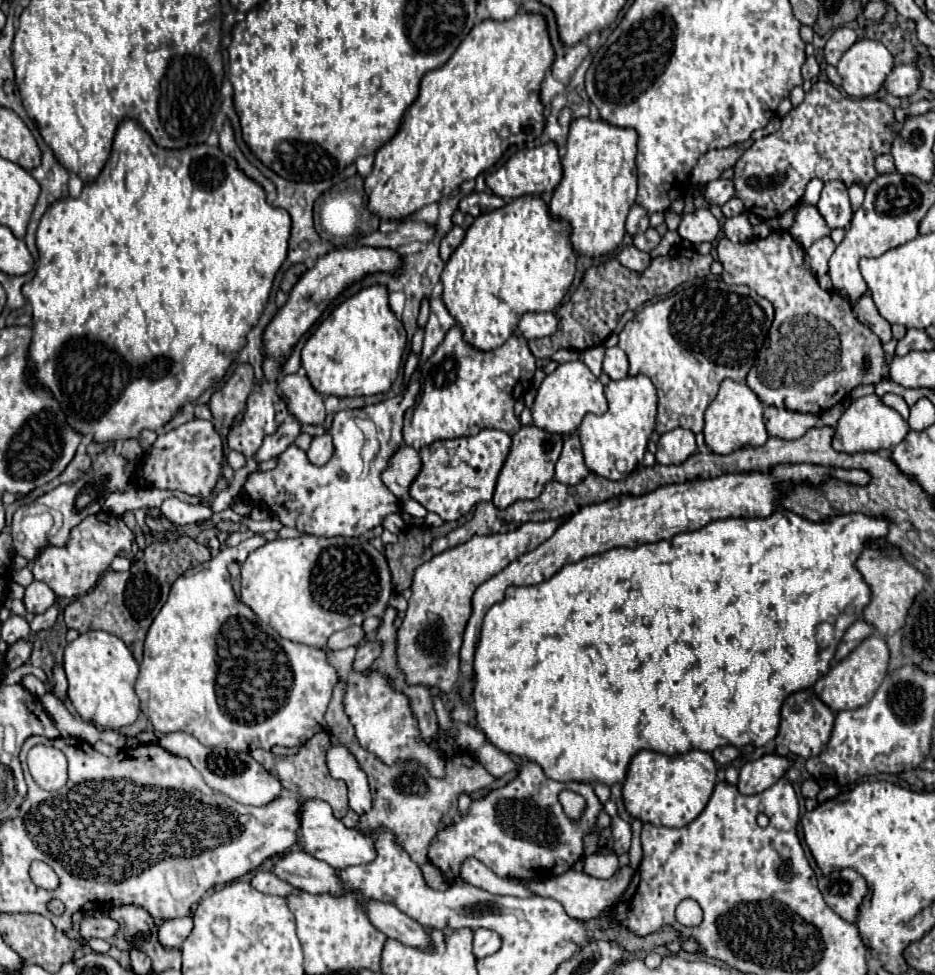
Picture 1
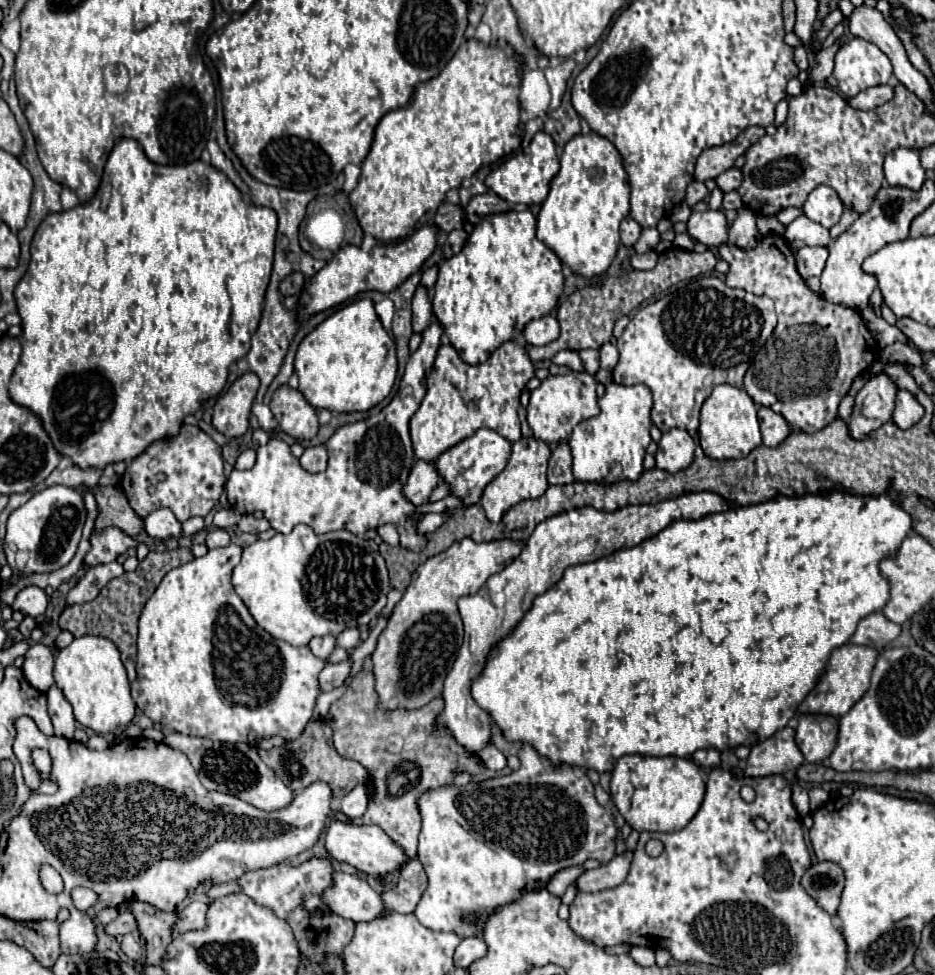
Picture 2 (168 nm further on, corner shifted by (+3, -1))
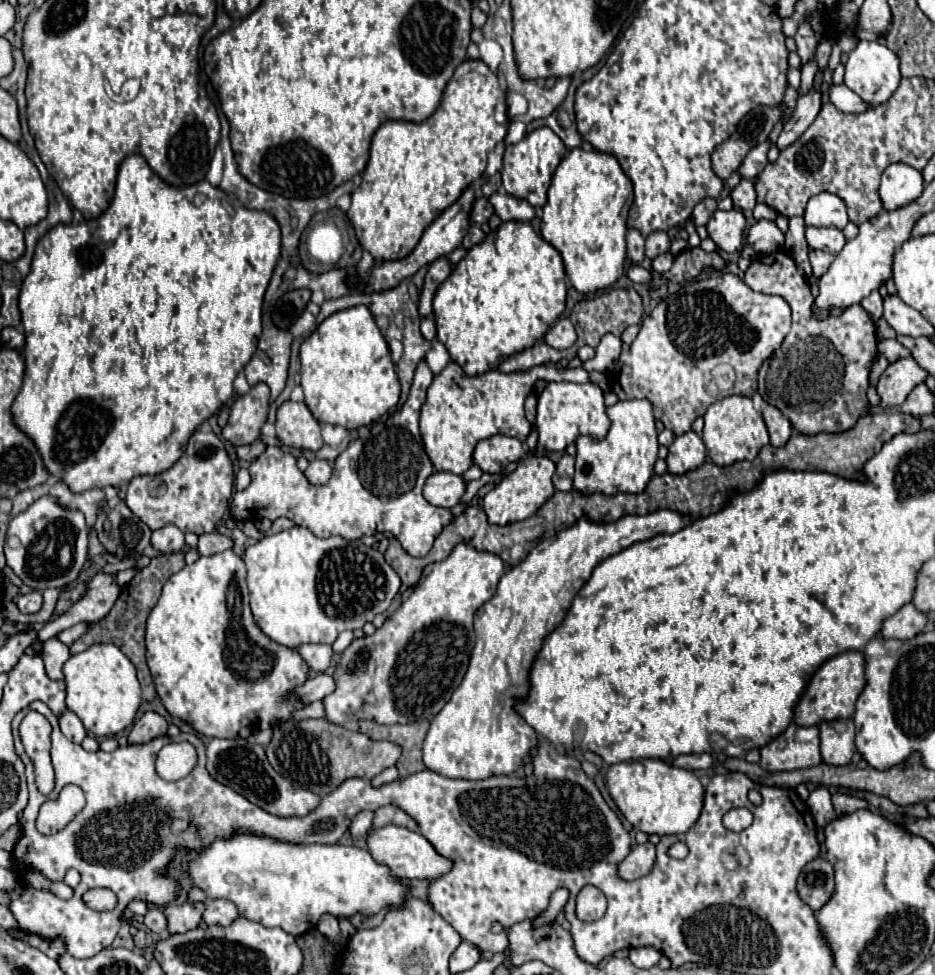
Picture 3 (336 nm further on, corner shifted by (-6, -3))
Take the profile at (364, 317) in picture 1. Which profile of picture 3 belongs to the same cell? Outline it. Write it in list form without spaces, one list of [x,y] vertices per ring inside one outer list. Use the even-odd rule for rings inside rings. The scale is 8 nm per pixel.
[[[352,306],[328,316],[300,346],[300,386],[306,396],[306,406],[320,424],[334,424],[354,430],[378,420],[398,404],[400,382],[390,360],[386,338],[380,334],[370,310],[366,306]]]

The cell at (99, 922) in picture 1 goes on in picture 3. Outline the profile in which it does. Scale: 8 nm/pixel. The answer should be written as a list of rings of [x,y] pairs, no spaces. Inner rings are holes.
[[[160,908],[150,910],[150,912],[144,916],[144,924],[146,924],[146,928],[148,928],[148,930],[152,930],[152,932],[168,936],[168,930],[166,930],[168,920],[166,920],[166,916],[164,916],[164,912],[162,912]]]

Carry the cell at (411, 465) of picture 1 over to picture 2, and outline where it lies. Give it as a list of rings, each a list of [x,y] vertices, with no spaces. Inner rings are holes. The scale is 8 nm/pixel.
[[[415,460],[415,466],[411,466],[411,474],[403,486],[403,496],[419,506],[425,504],[431,490],[441,482],[441,476],[437,474],[435,466],[425,460]]]

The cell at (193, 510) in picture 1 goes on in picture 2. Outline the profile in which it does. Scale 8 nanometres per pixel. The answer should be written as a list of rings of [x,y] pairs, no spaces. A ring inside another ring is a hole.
[[[159,508],[145,518],[145,530],[153,538],[179,538],[181,522],[175,518],[175,514],[171,514],[171,508]]]

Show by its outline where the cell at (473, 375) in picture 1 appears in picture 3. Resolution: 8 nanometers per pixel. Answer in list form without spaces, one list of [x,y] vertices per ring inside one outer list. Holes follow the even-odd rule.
[[[450,362],[442,374],[434,378],[428,388],[426,402],[420,412],[420,434],[430,456],[434,468],[438,472],[464,474],[472,464],[472,452],[480,440],[492,438],[496,434],[526,440],[530,434],[530,422],[524,416],[524,400],[532,392],[536,380],[546,382],[590,382],[590,374],[584,368],[552,368],[552,366],[534,366],[528,372],[512,372],[502,374],[498,370],[490,370],[480,376],[466,376],[464,370]]]

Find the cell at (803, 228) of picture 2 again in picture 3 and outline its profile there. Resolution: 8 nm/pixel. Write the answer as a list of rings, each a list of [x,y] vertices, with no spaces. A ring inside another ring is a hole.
[[[806,228],[806,240],[808,240],[810,248],[824,250],[834,256],[846,244],[846,238],[844,238],[842,230],[838,230],[838,228]]]

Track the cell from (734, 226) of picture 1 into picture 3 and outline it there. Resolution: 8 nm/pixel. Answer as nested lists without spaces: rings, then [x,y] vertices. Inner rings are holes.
[[[758,220],[750,232],[748,232],[748,244],[754,248],[758,256],[772,254],[776,250],[784,248],[784,234],[774,222],[768,220]]]

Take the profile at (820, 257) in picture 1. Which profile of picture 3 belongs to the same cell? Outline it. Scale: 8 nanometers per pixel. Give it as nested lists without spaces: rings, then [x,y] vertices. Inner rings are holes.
[[[810,250],[810,264],[812,264],[812,272],[816,278],[820,278],[828,266],[832,264],[834,256],[830,252],[822,252],[822,250]]]

